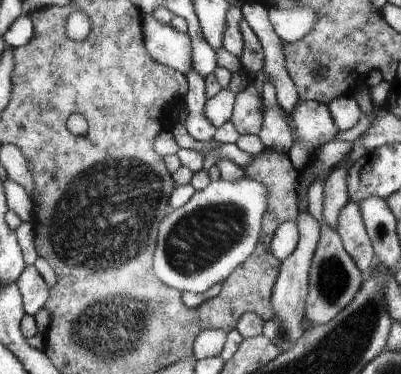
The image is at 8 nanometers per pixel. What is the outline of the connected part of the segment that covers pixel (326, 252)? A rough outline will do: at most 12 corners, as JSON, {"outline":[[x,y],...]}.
{"outline":[[323,181],[307,188],[321,225],[309,266],[305,326],[334,318],[357,293],[364,270],[322,214]]}

